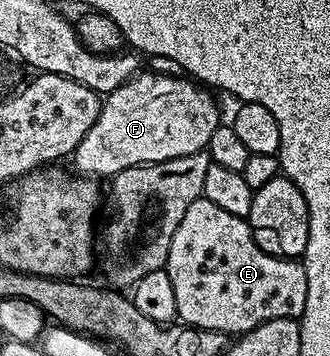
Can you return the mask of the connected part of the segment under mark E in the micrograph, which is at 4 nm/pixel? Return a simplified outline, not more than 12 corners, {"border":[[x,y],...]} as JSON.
{"border":[[197,198],[164,269],[178,318],[227,336],[301,319],[301,261]]}

